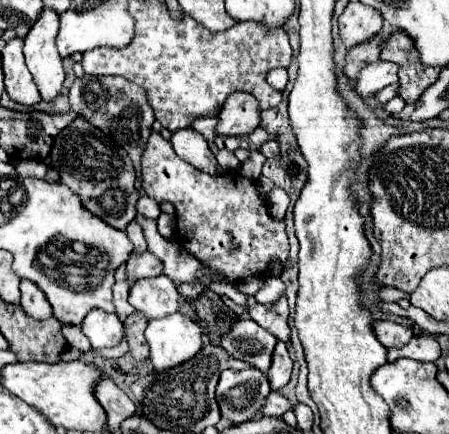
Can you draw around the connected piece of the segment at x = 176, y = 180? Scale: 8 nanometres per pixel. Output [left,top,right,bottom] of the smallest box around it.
[141,131,289,281]

